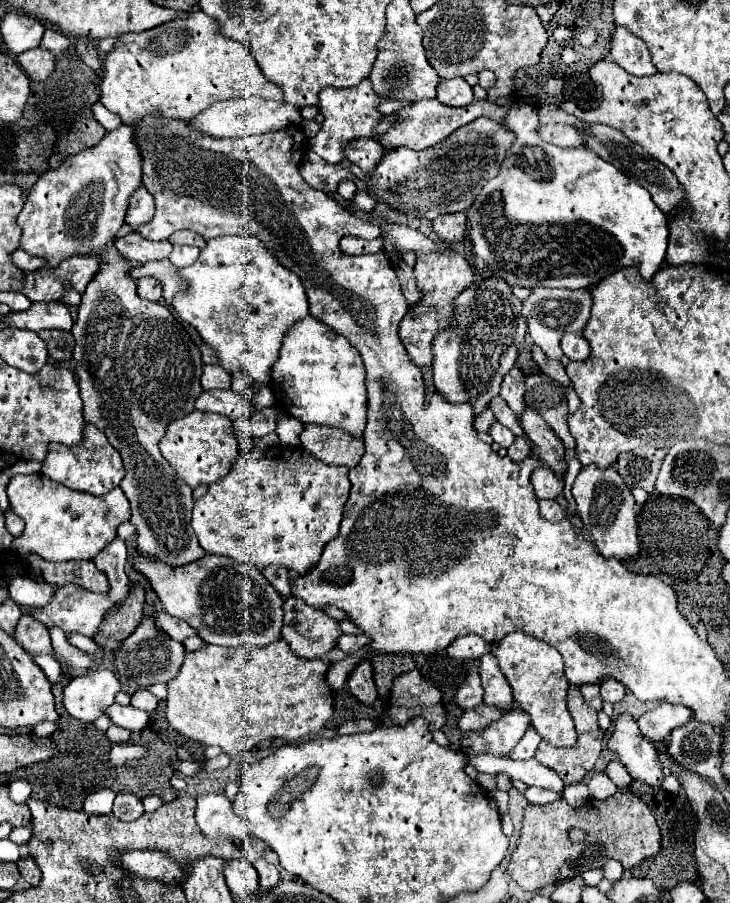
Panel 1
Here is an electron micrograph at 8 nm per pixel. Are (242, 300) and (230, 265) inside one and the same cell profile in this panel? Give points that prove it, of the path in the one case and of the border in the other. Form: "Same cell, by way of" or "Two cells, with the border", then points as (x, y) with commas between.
Same cell, by way of (224, 288)

